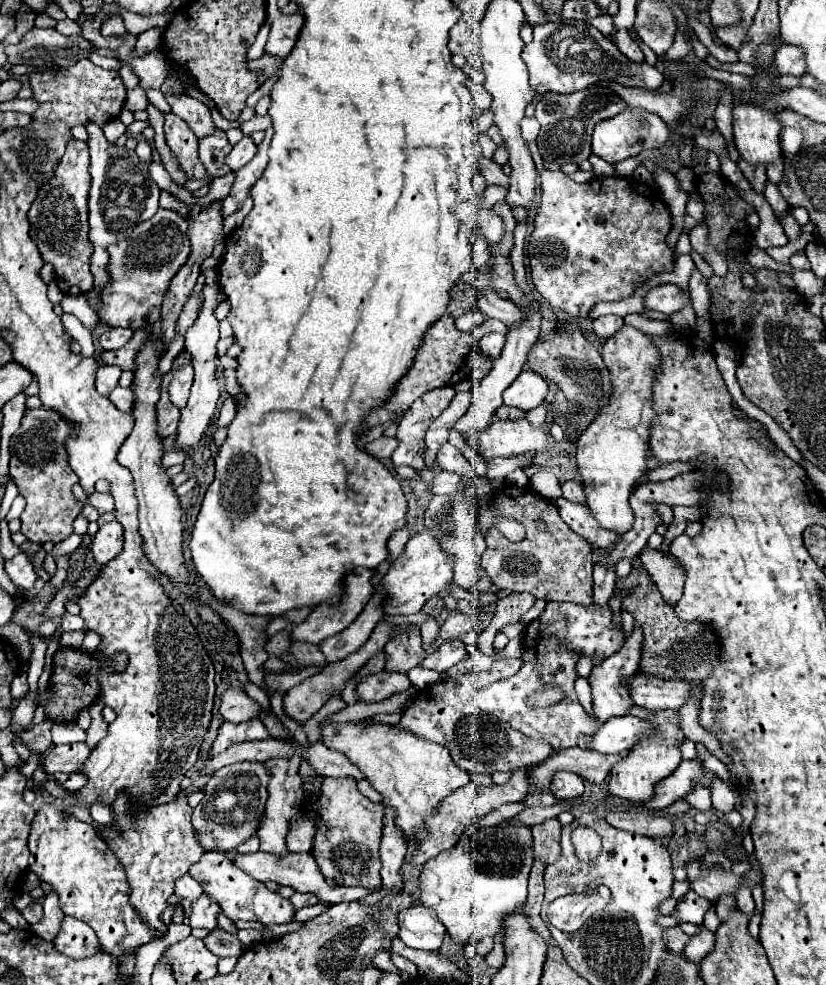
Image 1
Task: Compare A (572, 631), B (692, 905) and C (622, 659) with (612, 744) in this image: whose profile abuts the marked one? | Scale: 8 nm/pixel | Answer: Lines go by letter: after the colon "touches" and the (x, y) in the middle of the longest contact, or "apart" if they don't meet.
A: touches (596, 730)
B: apart
C: touches (614, 717)

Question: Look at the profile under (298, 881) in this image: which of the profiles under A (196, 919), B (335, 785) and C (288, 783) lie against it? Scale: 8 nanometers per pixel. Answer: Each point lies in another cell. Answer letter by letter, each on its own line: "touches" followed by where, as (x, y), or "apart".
A: apart
B: touches (359, 886)
C: touches (273, 852)

